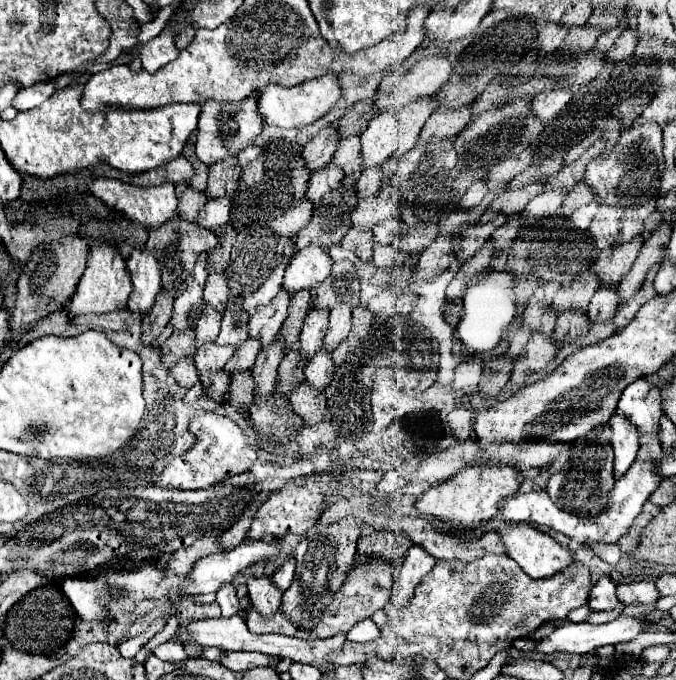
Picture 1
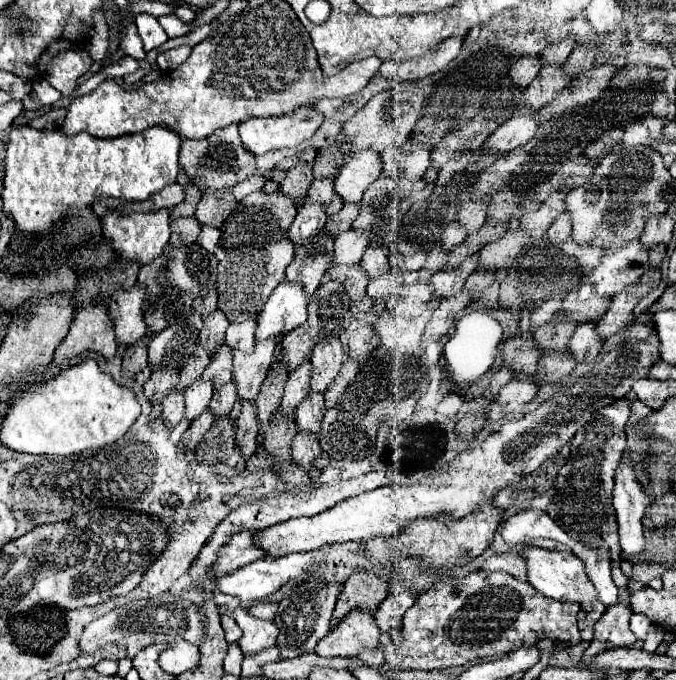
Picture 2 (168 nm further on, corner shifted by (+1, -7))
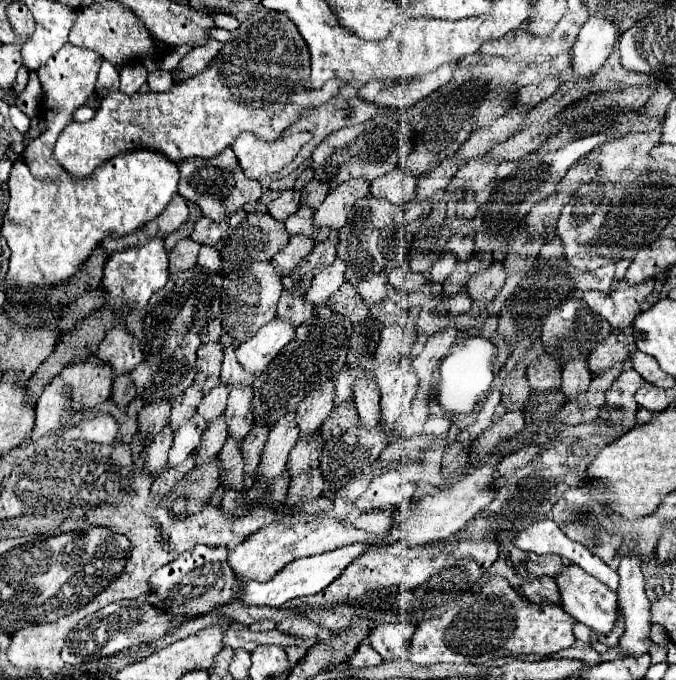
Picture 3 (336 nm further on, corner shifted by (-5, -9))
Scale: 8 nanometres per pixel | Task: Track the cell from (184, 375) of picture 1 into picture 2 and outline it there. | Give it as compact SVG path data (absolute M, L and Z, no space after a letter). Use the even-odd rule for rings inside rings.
M171 390L165 398L163 398L163 418L171 424L177 426L183 420L185 414L185 400L183 400L183 390Z

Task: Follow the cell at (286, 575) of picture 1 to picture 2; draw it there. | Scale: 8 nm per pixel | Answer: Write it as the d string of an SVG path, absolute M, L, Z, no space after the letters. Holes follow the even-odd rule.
M261 600L261 602L257 602L257 604L253 604L251 606L251 612L257 616L257 618L275 618L275 614L277 614L277 608L279 608L279 604L277 602L271 602L271 600Z

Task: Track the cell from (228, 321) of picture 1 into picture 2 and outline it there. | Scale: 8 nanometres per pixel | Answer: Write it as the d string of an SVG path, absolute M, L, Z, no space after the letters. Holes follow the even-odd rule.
M223 342L217 346L211 364L203 372L205 380L215 382L215 390L233 378L233 350Z

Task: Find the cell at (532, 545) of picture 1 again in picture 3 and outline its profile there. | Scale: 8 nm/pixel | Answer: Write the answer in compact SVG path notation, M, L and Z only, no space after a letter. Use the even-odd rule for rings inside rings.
M567 566L563 574L557 578L557 586L561 592L561 604L567 614L571 614L577 622L583 622L597 634L609 634L617 622L617 594L611 592L603 582L591 578L583 568L579 566Z

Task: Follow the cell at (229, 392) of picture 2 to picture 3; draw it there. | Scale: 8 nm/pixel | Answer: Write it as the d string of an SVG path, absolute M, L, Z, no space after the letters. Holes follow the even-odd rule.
M219 416L201 438L201 446L195 450L195 468L203 466L209 458L215 458L227 440L227 426L223 416Z

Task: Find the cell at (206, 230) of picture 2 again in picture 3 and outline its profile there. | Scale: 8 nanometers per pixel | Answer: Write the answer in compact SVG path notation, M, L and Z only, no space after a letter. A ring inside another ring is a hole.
M201 246L197 264L203 266L203 268L207 268L207 270L211 270L211 272L217 272L217 270L219 270L219 252L217 252L215 248Z

